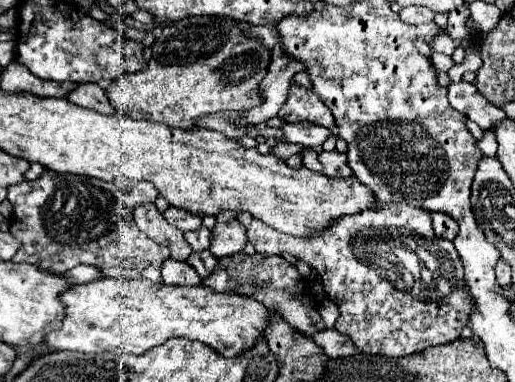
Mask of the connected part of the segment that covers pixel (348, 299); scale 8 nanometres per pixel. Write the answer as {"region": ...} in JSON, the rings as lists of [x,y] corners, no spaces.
{"region":[[[380,204],[376,210],[344,216],[338,222],[332,222],[328,230],[312,238],[288,236],[262,224],[260,220],[252,220],[248,228],[248,240],[254,244],[256,252],[290,252],[292,256],[308,262],[318,272],[328,298],[332,298],[340,308],[336,330],[342,330],[342,334],[350,336],[356,348],[364,354],[400,358],[422,352],[430,346],[452,342],[460,338],[474,310],[474,300],[470,298],[470,290],[464,280],[464,266],[454,250],[454,244],[446,238],[438,238],[432,230],[430,214],[414,206]]]}

